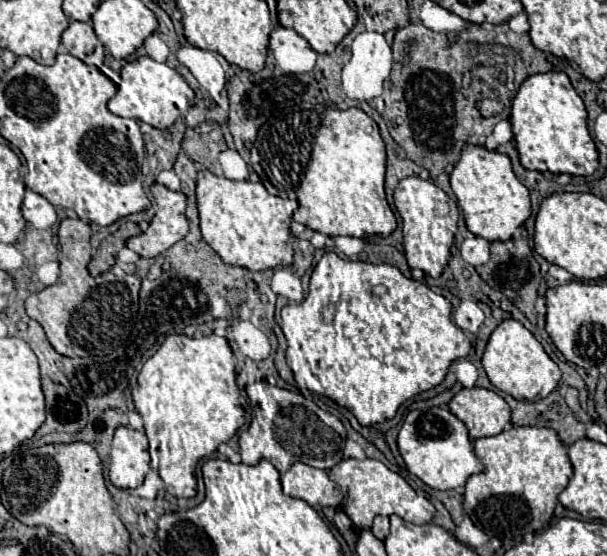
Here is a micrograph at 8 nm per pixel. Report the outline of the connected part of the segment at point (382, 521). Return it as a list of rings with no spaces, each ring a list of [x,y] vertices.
[[[376,516],[372,524],[372,534],[378,540],[384,540],[388,536],[388,516]]]

